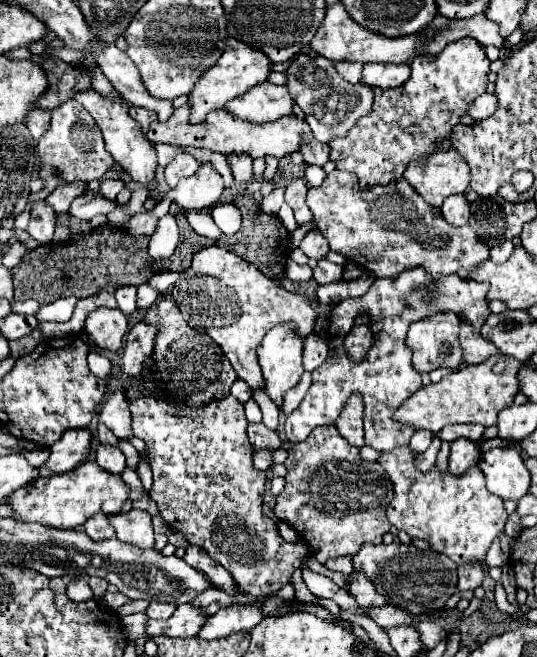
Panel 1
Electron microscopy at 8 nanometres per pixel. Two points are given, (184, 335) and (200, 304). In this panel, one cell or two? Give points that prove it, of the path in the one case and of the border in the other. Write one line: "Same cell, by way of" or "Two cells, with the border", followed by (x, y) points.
Two cells, with the border (168, 296), (177, 304), (189, 327), (206, 333), (219, 345), (225, 357), (227, 357), (233, 369), (237, 372), (238, 377)

